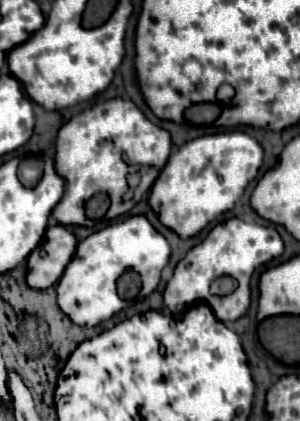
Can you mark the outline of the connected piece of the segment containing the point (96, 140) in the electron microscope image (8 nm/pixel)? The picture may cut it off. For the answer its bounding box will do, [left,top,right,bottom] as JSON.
[52,99,172,227]

